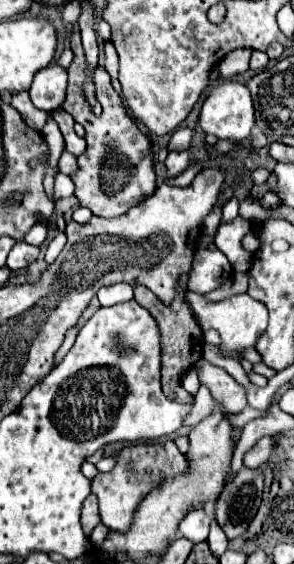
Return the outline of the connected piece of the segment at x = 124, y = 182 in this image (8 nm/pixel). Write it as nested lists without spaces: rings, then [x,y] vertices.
[[[74,30],[72,34],[72,50],[74,50],[74,60],[68,66],[68,94],[62,104],[62,108],[86,128],[86,154],[78,156],[78,166],[80,170],[72,174],[70,178],[76,184],[76,196],[82,206],[90,208],[96,216],[102,218],[114,218],[118,214],[128,212],[132,206],[142,202],[144,198],[150,196],[150,192],[156,190],[156,174],[154,174],[154,162],[152,162],[152,142],[150,138],[136,126],[136,122],[126,114],[126,108],[112,87],[111,78],[106,70],[96,68],[94,72],[94,84],[96,84],[96,96],[98,102],[102,104],[104,112],[102,116],[94,116],[90,112],[90,106],[84,98],[82,92],[82,82],[86,74],[86,64],[84,64],[84,52],[80,44],[80,32]]]

